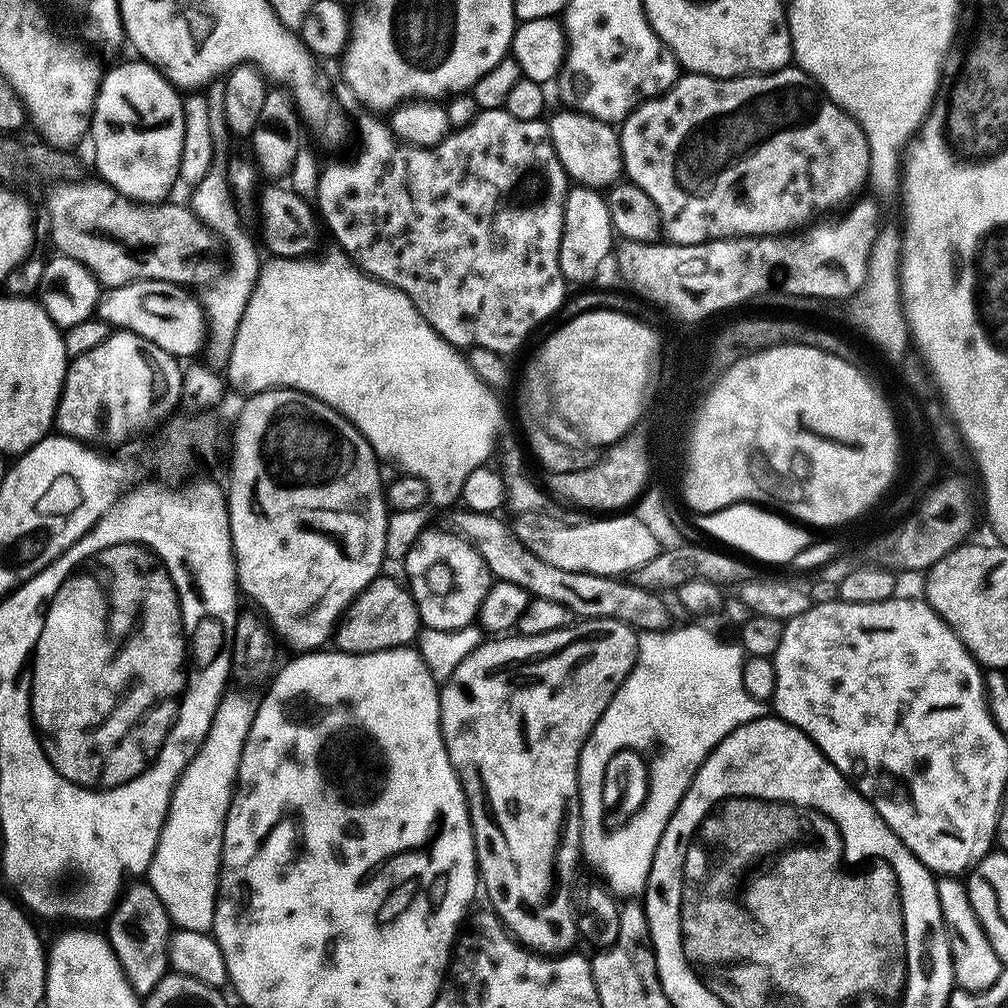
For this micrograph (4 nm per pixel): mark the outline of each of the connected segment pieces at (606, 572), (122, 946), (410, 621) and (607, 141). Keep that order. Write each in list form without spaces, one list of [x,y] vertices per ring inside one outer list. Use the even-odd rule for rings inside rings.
[[[612,514],[607,518],[592,518],[589,524],[569,523],[567,526],[554,526],[543,532],[540,528],[531,528],[530,525],[524,524],[521,528],[515,529],[516,537],[528,547],[529,551],[534,553],[542,562],[550,566],[560,568],[563,572],[582,572],[593,576],[607,576],[609,578],[620,578],[620,575],[631,574],[644,564],[650,563],[662,551],[659,541],[651,532],[650,528],[638,521],[632,514]]]
[[[132,882],[121,891],[115,908],[107,917],[106,935],[114,954],[124,968],[130,986],[137,997],[143,998],[158,986],[158,982],[169,971],[168,937],[170,921],[158,894],[154,894],[147,882]],[[140,883],[140,884],[136,884]],[[132,884],[132,885],[131,885]]]
[[[381,574],[358,593],[345,607],[334,629],[335,647],[351,656],[367,652],[385,652],[387,648],[403,648],[417,639],[422,625],[412,593],[402,583]]]
[[[564,110],[561,116],[550,120],[548,134],[552,137],[556,157],[577,185],[604,190],[621,179],[624,159],[620,156],[620,138],[617,129],[611,123],[596,120],[575,110]]]

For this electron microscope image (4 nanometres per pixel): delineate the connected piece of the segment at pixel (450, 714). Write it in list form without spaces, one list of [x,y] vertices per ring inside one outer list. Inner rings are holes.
[[[587,618],[581,619],[579,622],[573,623],[567,628],[559,628],[558,630],[550,630],[546,634],[538,634],[531,637],[527,641],[528,648],[524,648],[526,644],[525,637],[519,634],[508,634],[503,638],[492,638],[489,642],[481,643],[479,647],[473,649],[471,653],[453,670],[453,674],[449,677],[446,683],[439,689],[440,693],[440,733],[444,739],[444,749],[448,752],[448,757],[452,763],[452,768],[456,771],[456,775],[460,777],[460,784],[464,787],[464,798],[468,801],[468,816],[472,819],[472,840],[476,844],[476,862],[478,865],[478,880],[484,888],[488,891],[488,900],[491,911],[499,916],[500,921],[504,927],[508,929],[509,933],[519,943],[523,944],[525,948],[531,950],[536,954],[564,954],[569,951],[568,948],[575,940],[578,940],[578,920],[574,915],[572,917],[572,879],[576,876],[576,863],[581,863],[582,849],[580,847],[580,781],[578,773],[580,771],[580,752],[584,748],[584,743],[588,741],[588,736],[594,730],[594,726],[602,718],[602,714],[606,710],[606,706],[610,706],[610,702],[614,698],[614,694],[622,686],[622,682],[630,674],[630,670],[636,664],[636,641],[638,639],[637,629],[632,628],[629,624],[623,624],[620,620],[589,620]]]

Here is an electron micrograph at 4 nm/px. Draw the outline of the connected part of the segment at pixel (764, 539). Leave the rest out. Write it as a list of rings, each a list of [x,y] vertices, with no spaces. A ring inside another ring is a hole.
[[[735,504],[728,510],[717,510],[715,514],[706,514],[706,518],[695,518],[694,524],[700,527],[708,536],[753,556],[756,560],[765,560],[768,564],[784,564],[792,560],[803,548],[811,546],[815,540],[824,540],[833,535],[829,528],[794,528],[784,524],[782,509],[775,508],[773,512],[758,512],[754,508],[743,508]]]

